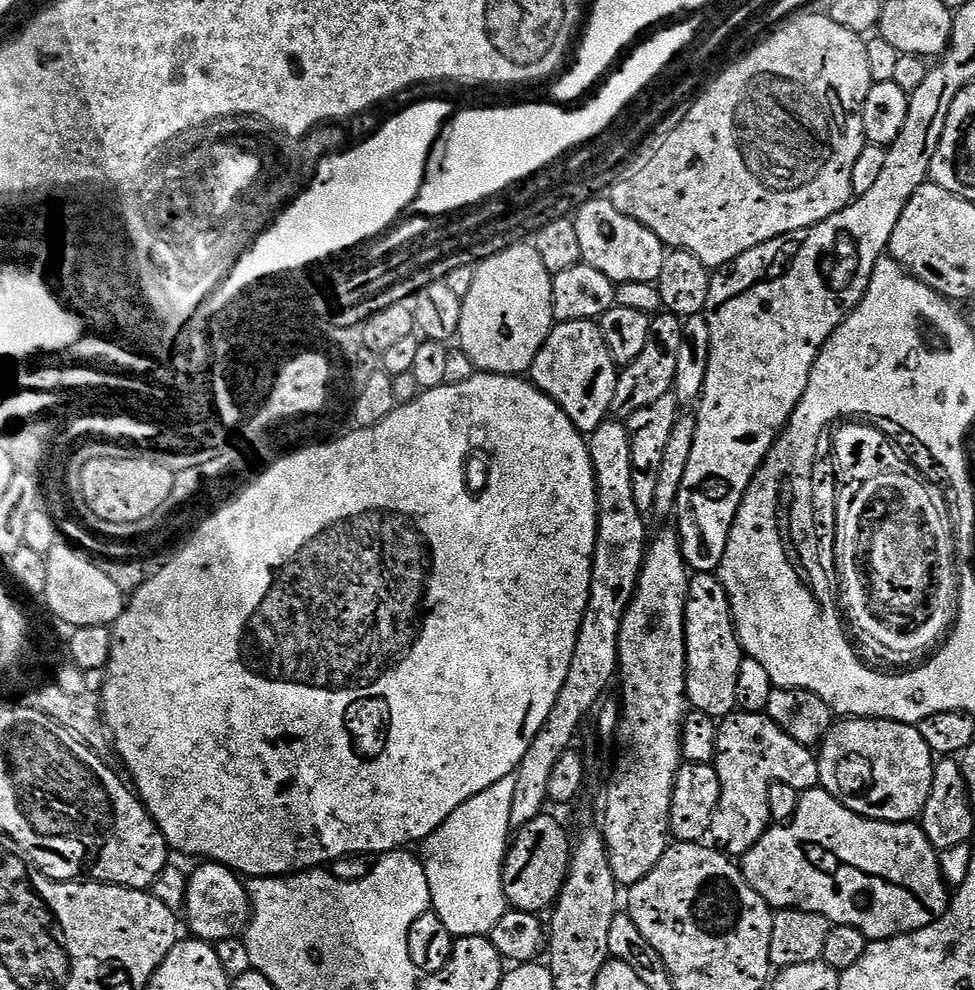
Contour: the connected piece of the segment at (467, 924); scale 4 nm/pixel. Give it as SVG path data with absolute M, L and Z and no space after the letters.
M515 775L494 782L482 794L462 802L426 841L432 855L426 860L428 879L432 881L432 908L453 938L488 936L510 910L510 901L504 893L504 861L514 828L512 807L517 785Z

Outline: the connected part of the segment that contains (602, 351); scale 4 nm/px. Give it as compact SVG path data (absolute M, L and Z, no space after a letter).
M595 319L562 320L553 327L542 350L536 355L536 361L530 369L530 379L547 393L553 391L553 384L556 387L555 399L563 402L563 410L576 424L576 428L591 434L609 415L620 372L618 361L604 340L604 331Z

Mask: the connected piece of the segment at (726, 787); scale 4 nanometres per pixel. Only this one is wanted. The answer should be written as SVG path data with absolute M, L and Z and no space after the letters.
M737 710L719 721L716 734L714 767L720 779L718 824L728 831L729 853L743 854L755 846L770 827L773 811L768 791L776 781L795 782L800 786L820 784L817 757L799 744L780 724L760 710Z

